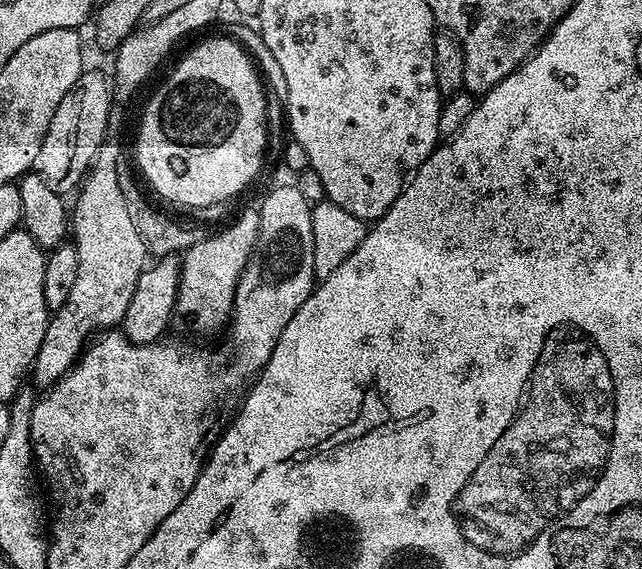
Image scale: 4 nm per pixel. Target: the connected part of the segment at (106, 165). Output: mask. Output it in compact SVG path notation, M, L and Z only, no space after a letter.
M112 142L105 143L79 189L76 209L71 209L70 236L78 250L78 279L70 290L70 298L51 313L42 346L32 364L31 379L36 379L41 389L51 388L74 367L89 343L88 336L115 329L123 321L134 286L138 286L138 278L146 267L146 249L142 238L138 238L138 230L134 230L134 222L130 222L126 198L122 198L122 189L118 187L117 168L116 148Z

